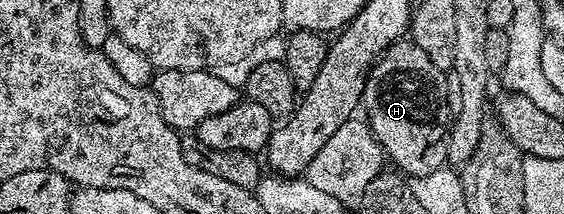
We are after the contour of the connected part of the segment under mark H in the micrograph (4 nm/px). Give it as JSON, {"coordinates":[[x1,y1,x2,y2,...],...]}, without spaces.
{"coordinates":[[413,40,393,42,370,67,370,75,366,77,366,87,361,101,364,110,366,106,364,118,378,145,381,146,383,155,389,161,391,158,403,175,423,178,447,165,446,142,450,138,452,125,452,115,448,112,446,99,449,87,447,71,436,68,436,64,428,60,428,52,424,52]]}

